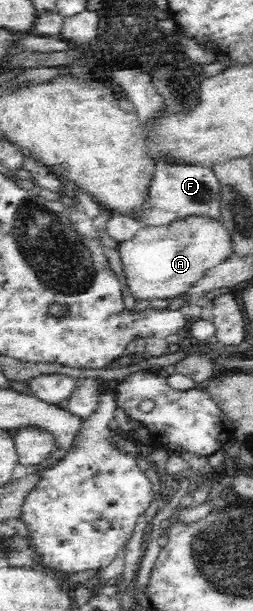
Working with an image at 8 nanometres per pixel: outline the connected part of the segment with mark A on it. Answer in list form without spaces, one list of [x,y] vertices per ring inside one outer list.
[[[190,215],[168,224],[146,225],[130,240],[119,243],[126,285],[135,300],[173,299],[188,293],[208,270],[234,255],[232,232],[224,219]]]

